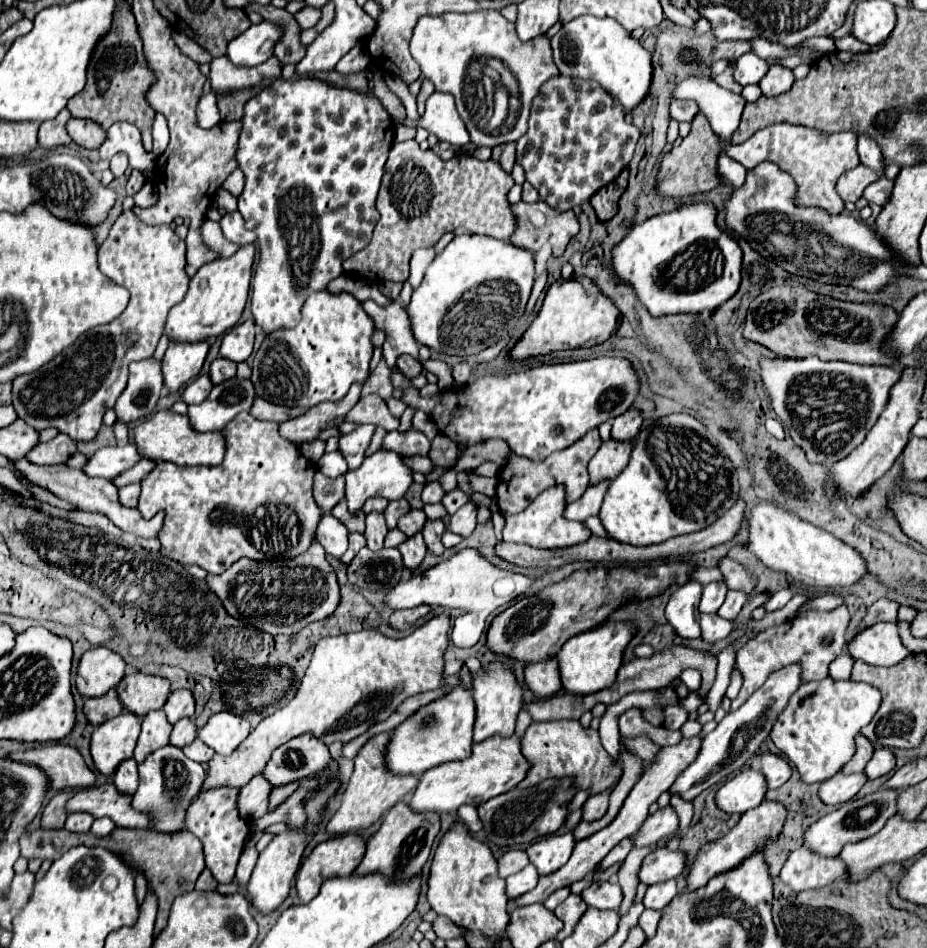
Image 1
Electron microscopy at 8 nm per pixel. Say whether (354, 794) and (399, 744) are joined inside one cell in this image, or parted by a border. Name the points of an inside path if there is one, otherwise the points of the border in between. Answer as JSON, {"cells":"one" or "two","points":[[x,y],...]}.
{"cells":"two","points":[[391,733],[388,745],[385,745],[385,752],[383,757],[385,771],[388,771],[389,775],[412,775],[419,777]]}

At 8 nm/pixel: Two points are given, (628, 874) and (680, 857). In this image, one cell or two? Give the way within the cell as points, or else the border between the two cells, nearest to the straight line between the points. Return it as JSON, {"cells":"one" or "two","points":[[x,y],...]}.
{"cells":"two","points":[[640,883],[638,872],[640,872],[644,858],[650,852],[654,852],[656,848],[670,846]]}

